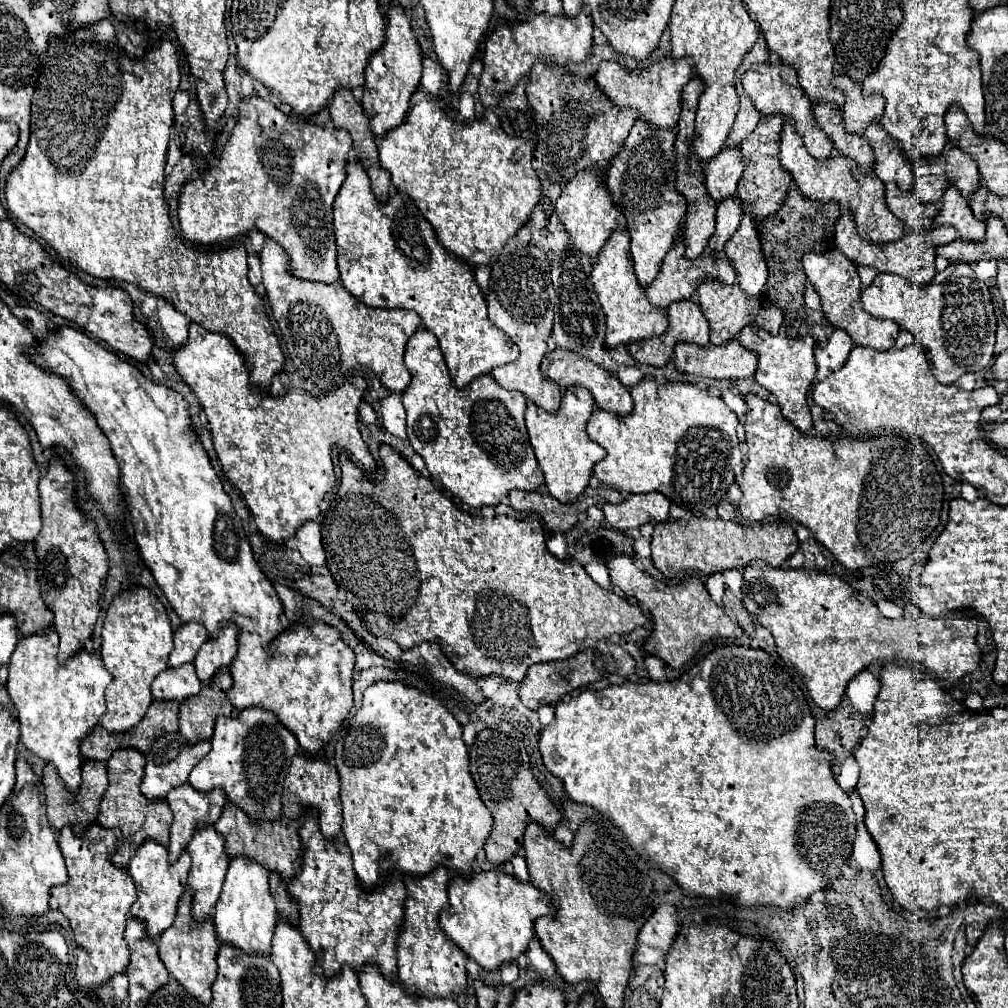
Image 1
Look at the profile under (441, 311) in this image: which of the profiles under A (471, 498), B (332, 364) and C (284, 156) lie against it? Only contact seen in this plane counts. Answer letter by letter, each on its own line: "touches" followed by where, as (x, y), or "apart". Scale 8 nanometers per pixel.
A: touches (445, 362)
B: touches (379, 307)
C: touches (332, 218)

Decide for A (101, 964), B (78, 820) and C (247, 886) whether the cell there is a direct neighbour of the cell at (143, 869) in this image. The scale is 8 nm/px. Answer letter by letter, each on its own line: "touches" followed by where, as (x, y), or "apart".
A: touches (135, 889)
B: apart
C: apart

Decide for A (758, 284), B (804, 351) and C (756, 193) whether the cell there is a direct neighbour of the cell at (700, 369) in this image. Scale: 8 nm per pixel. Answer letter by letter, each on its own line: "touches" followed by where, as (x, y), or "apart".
A: apart
B: touches (749, 349)
C: apart

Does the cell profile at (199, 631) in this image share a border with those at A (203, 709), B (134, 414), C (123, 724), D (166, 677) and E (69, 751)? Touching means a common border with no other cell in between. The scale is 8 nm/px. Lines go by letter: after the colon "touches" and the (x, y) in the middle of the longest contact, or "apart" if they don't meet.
A: apart
B: touches (201, 623)
C: touches (171, 650)
D: touches (181, 664)
E: apart

